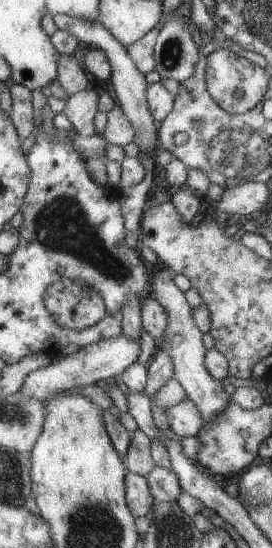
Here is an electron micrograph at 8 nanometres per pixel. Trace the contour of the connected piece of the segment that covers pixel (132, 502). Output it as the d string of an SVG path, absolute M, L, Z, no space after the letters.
M128 472L124 477L125 505L134 518L144 517L154 509L156 501L148 489L146 479L136 473Z

